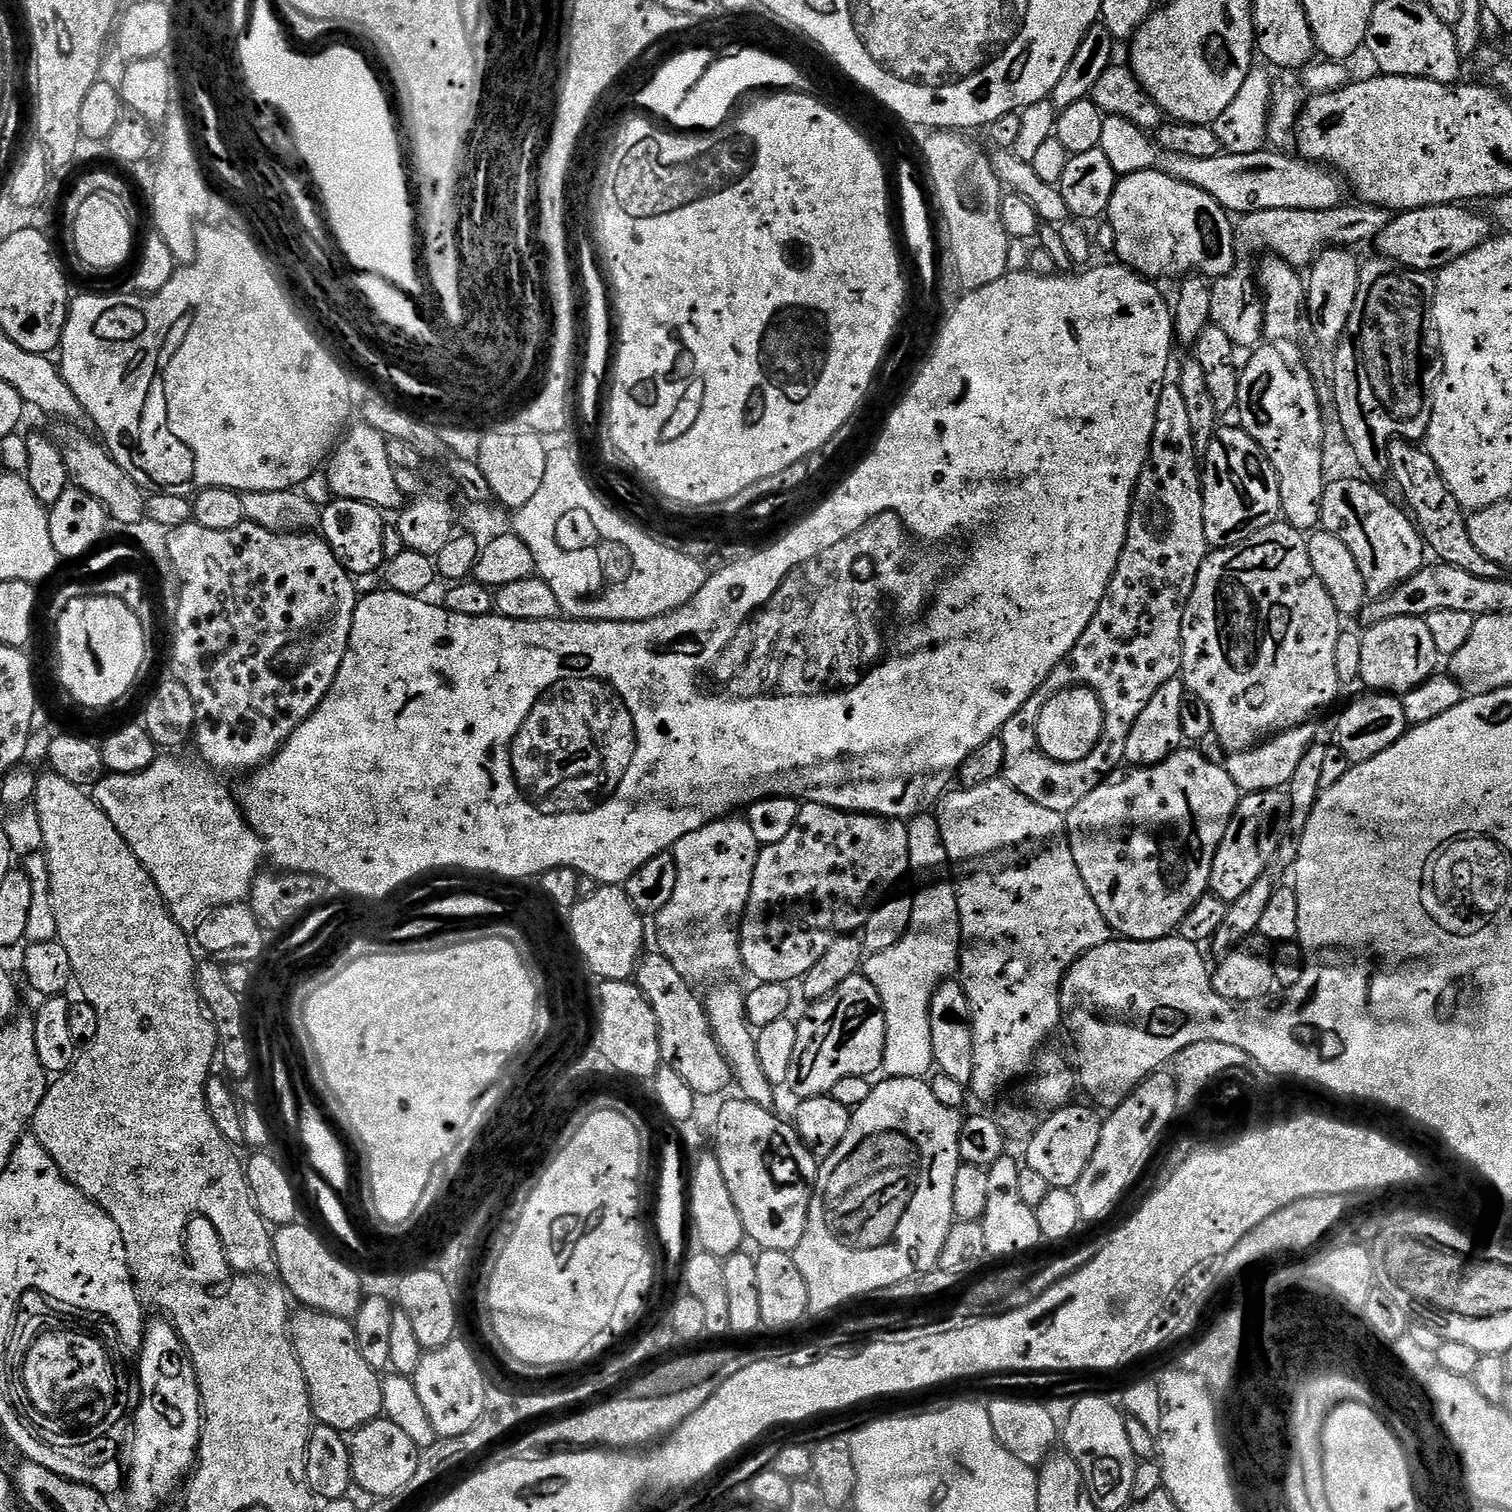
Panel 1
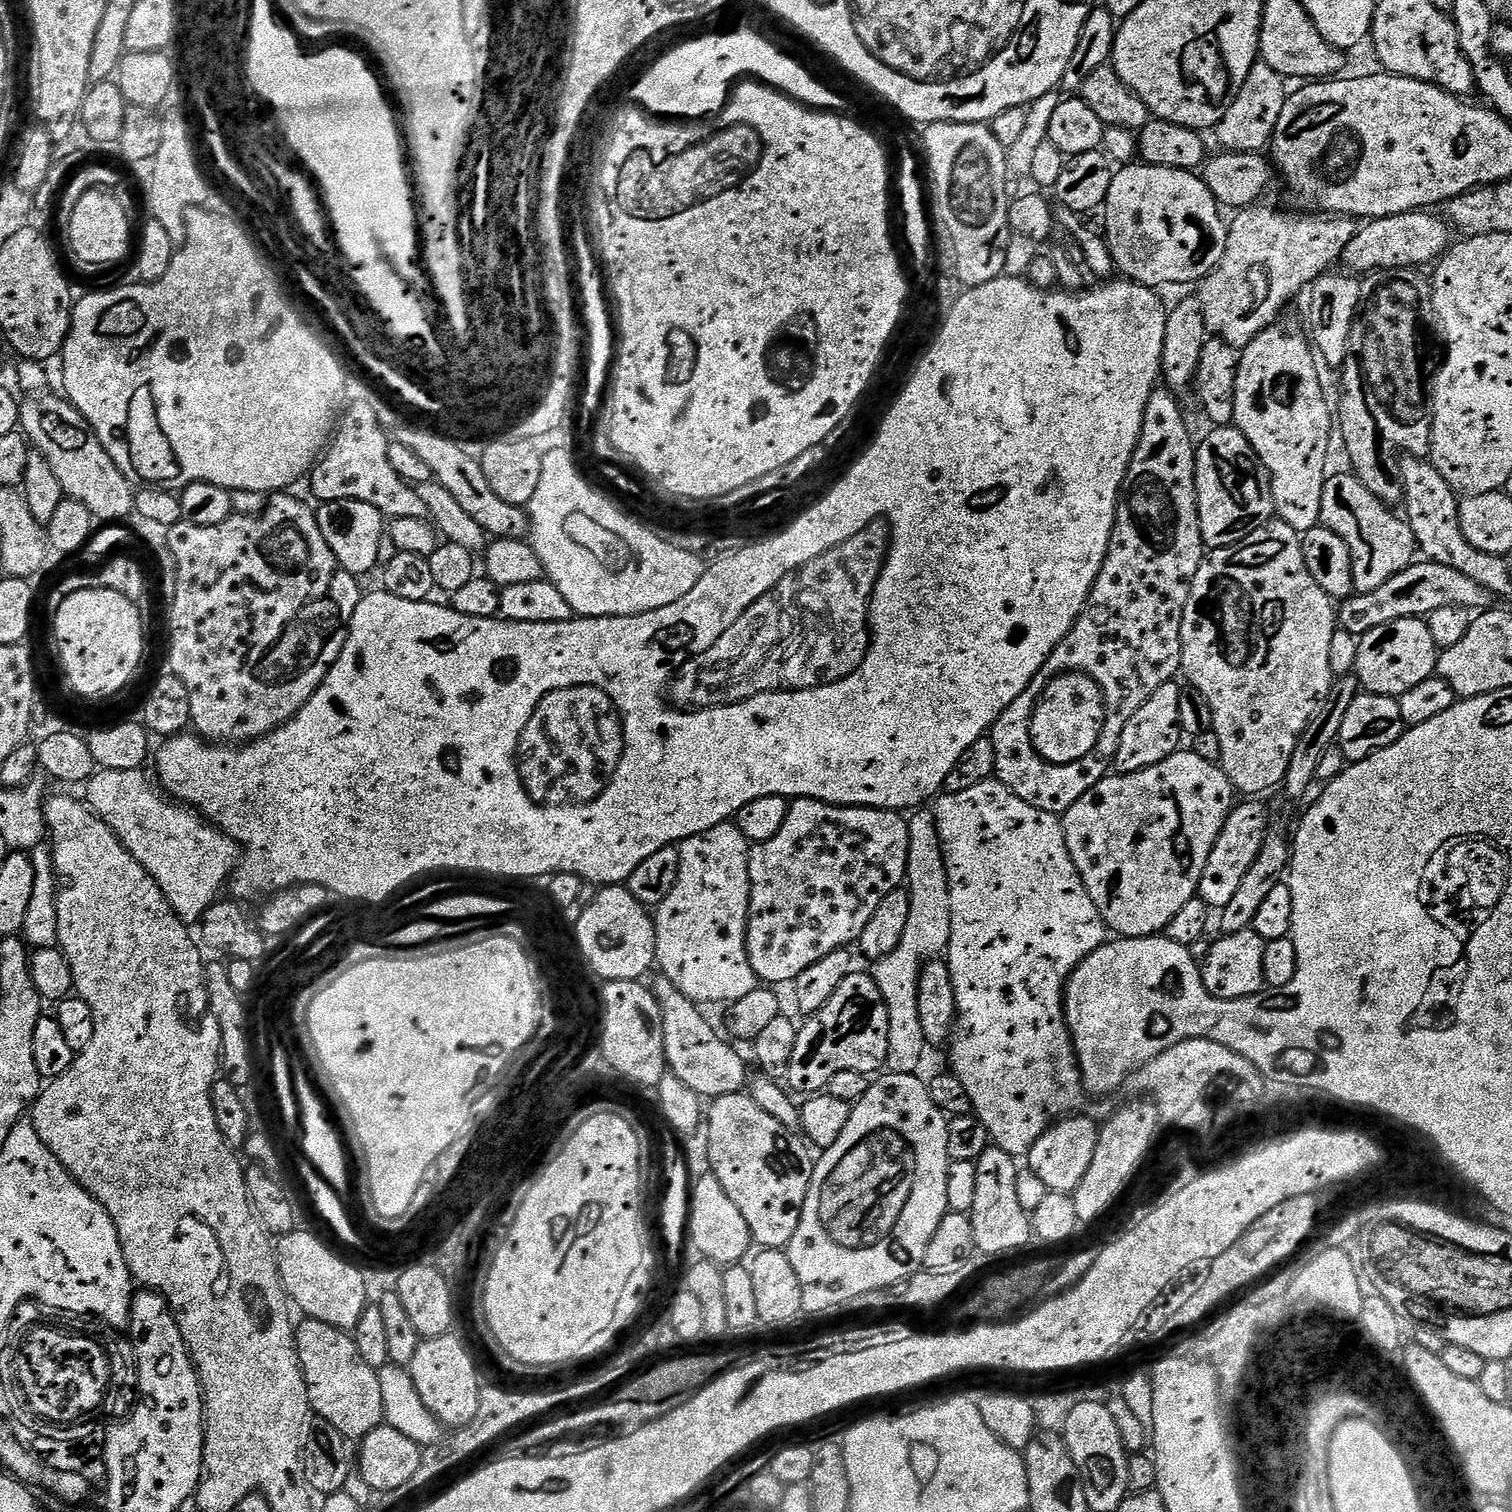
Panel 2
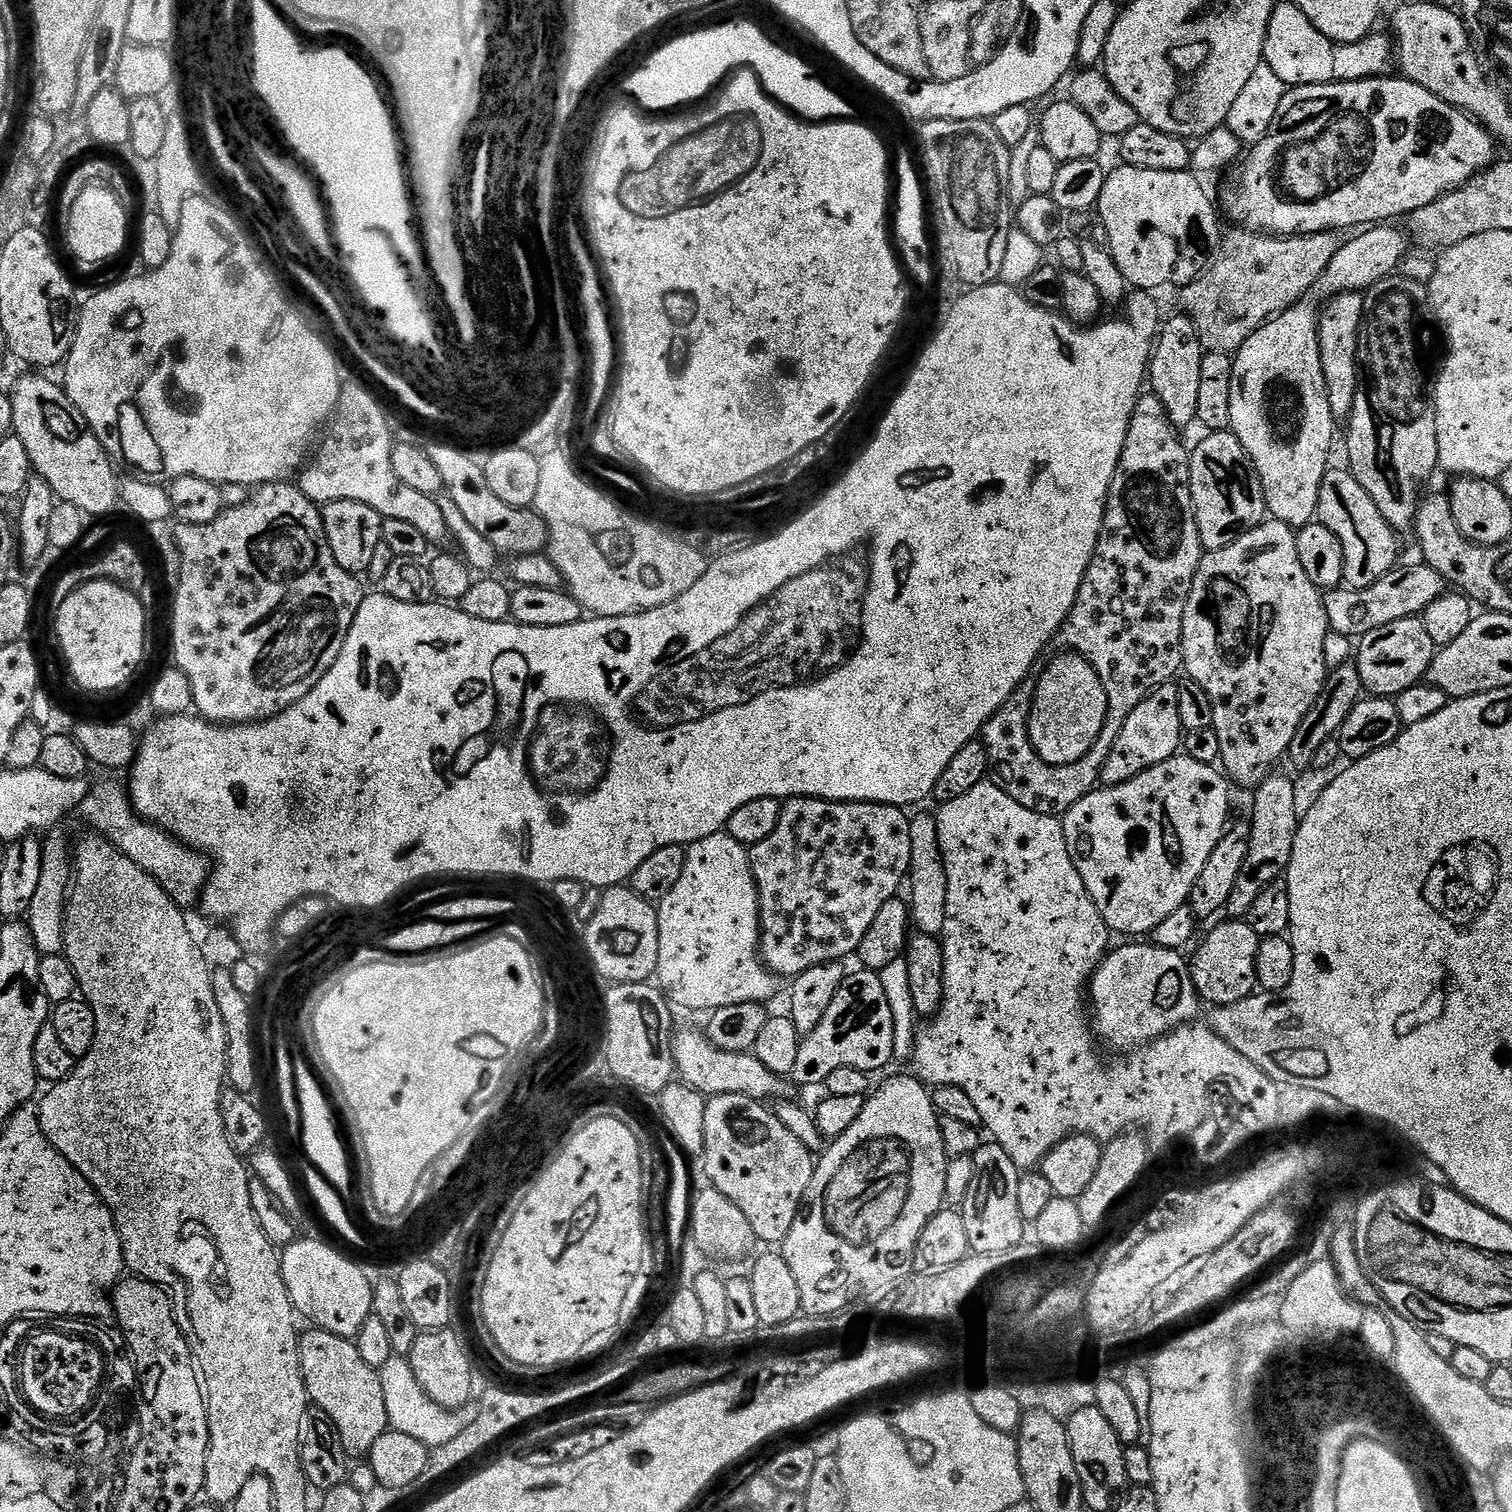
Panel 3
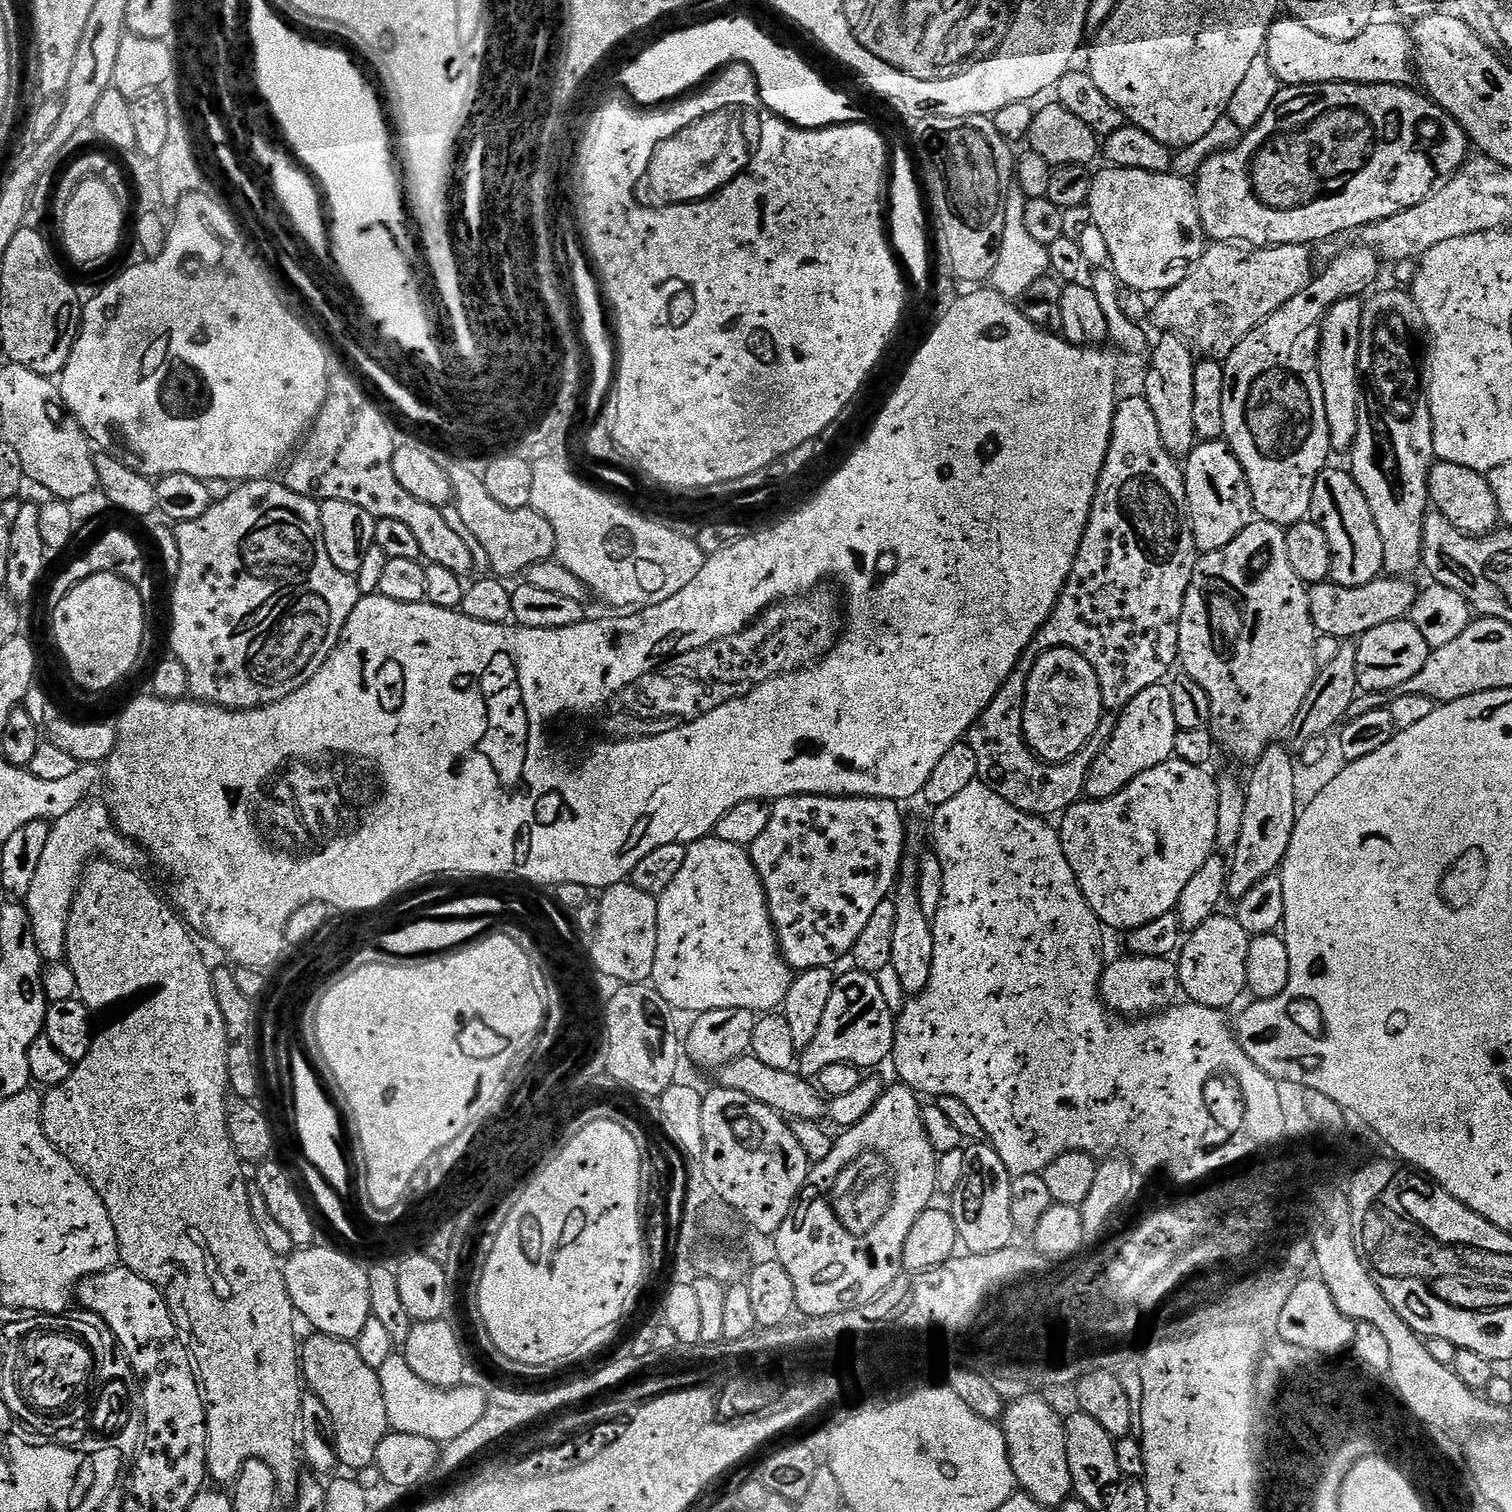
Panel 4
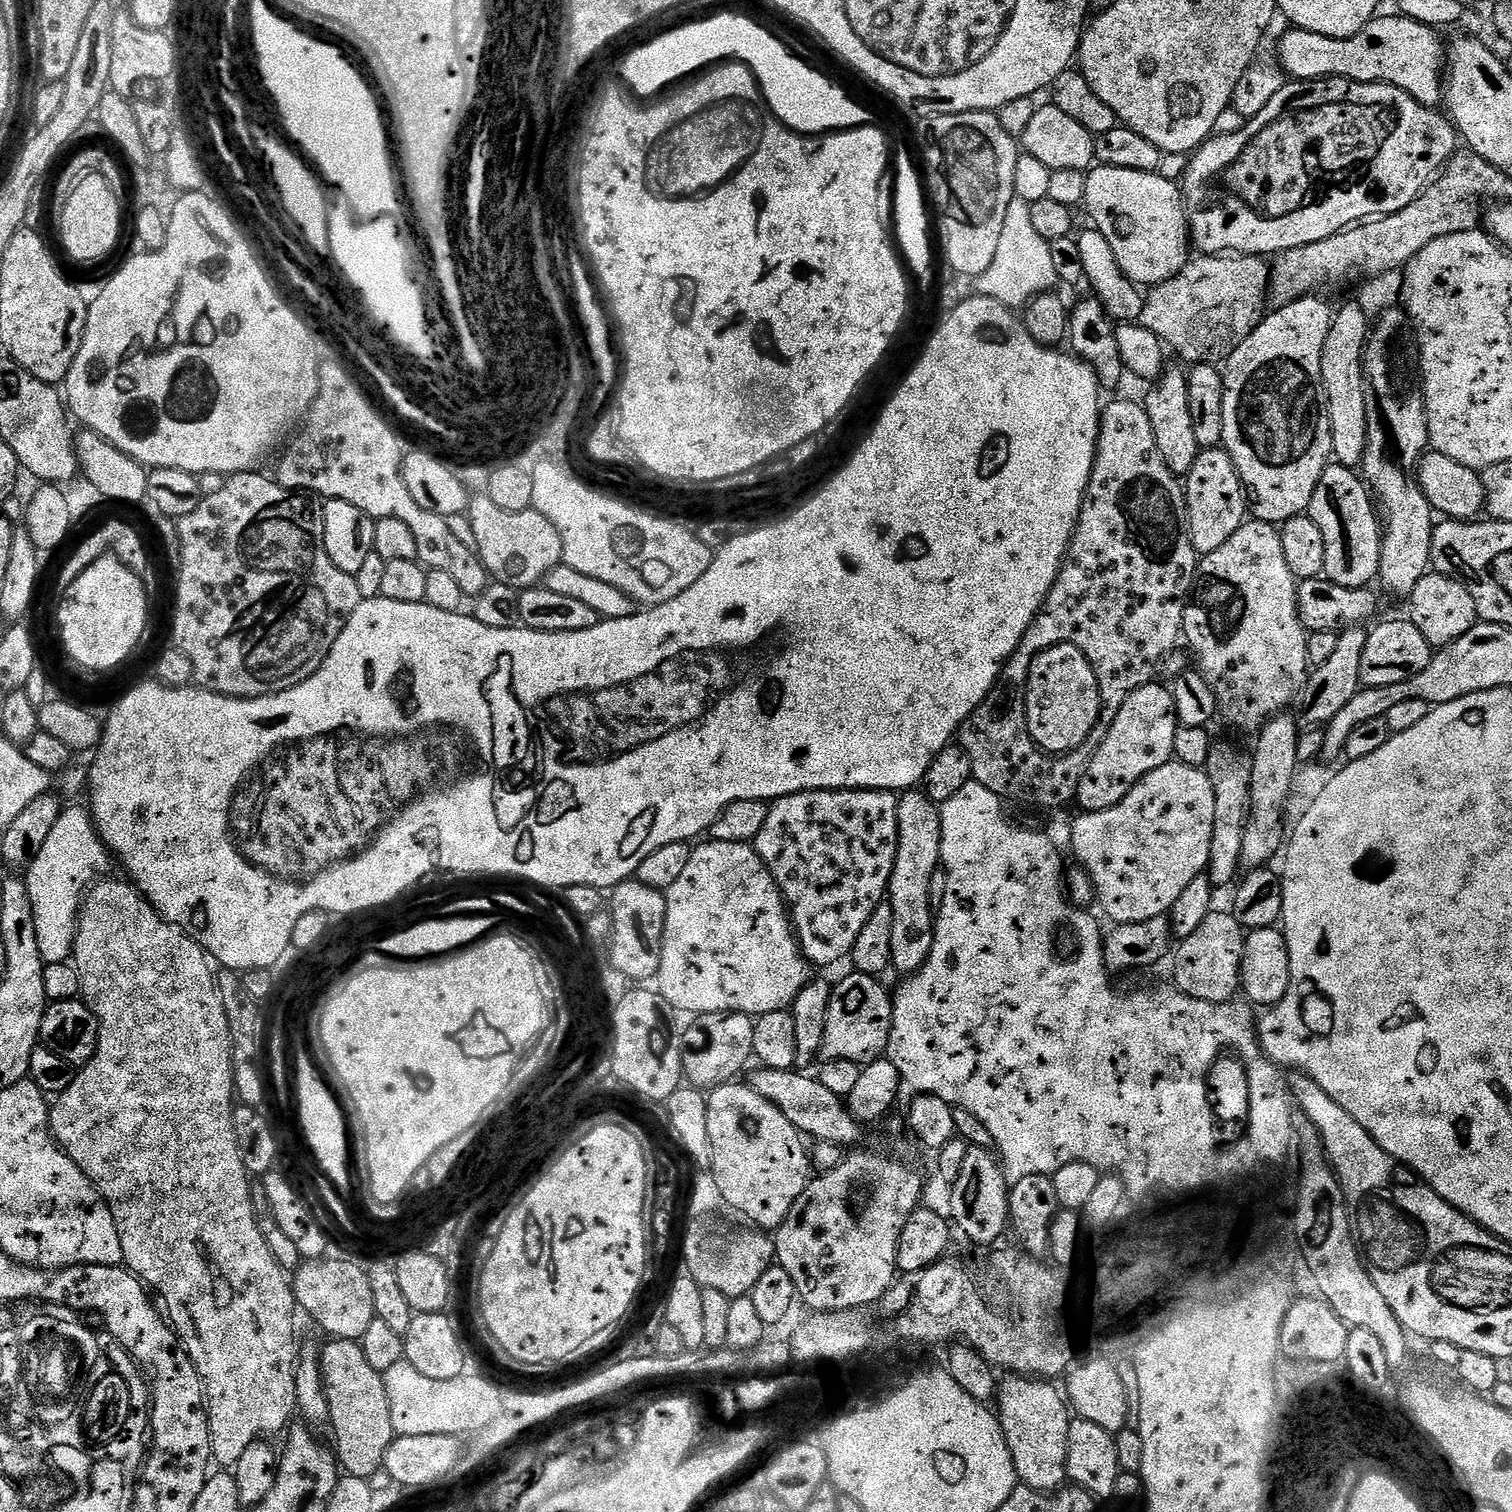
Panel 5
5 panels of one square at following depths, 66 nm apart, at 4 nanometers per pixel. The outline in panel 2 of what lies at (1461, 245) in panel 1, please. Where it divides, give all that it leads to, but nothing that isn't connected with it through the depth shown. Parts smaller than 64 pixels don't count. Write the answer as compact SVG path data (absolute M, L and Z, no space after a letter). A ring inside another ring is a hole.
M1421 210L1367 221L1356 232L1350 246L1346 246L1342 257L1342 264L1345 264L1343 267L1356 274L1367 274L1382 272L1385 268L1416 270L1421 267L1419 264L1430 263L1429 265L1431 265L1433 262L1439 261L1453 243L1454 232L1447 219L1440 217L1439 220L1438 217L1432 215L1436 214L1428 210Z

